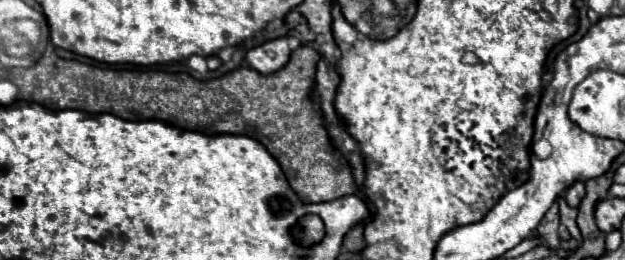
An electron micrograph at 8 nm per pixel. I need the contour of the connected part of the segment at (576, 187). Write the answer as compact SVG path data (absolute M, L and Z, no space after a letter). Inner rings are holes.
M574 182L574 184L566 190L566 194L564 194L564 200L566 200L568 206L572 206L572 208L578 208L578 204L582 202L582 198L584 198L584 184L582 184L582 182Z

